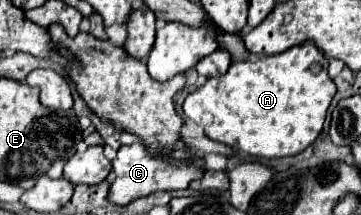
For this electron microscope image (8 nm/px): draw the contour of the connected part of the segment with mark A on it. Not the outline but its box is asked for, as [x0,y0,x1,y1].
[184,43,336,157]

